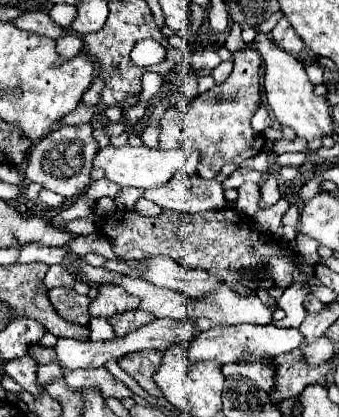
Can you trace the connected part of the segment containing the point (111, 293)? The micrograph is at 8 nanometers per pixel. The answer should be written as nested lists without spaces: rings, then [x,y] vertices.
[[[102,284],[98,288],[98,296],[90,304],[90,314],[92,316],[112,316],[116,312],[126,312],[126,310],[136,310],[140,304],[138,298],[128,294],[120,284]]]

